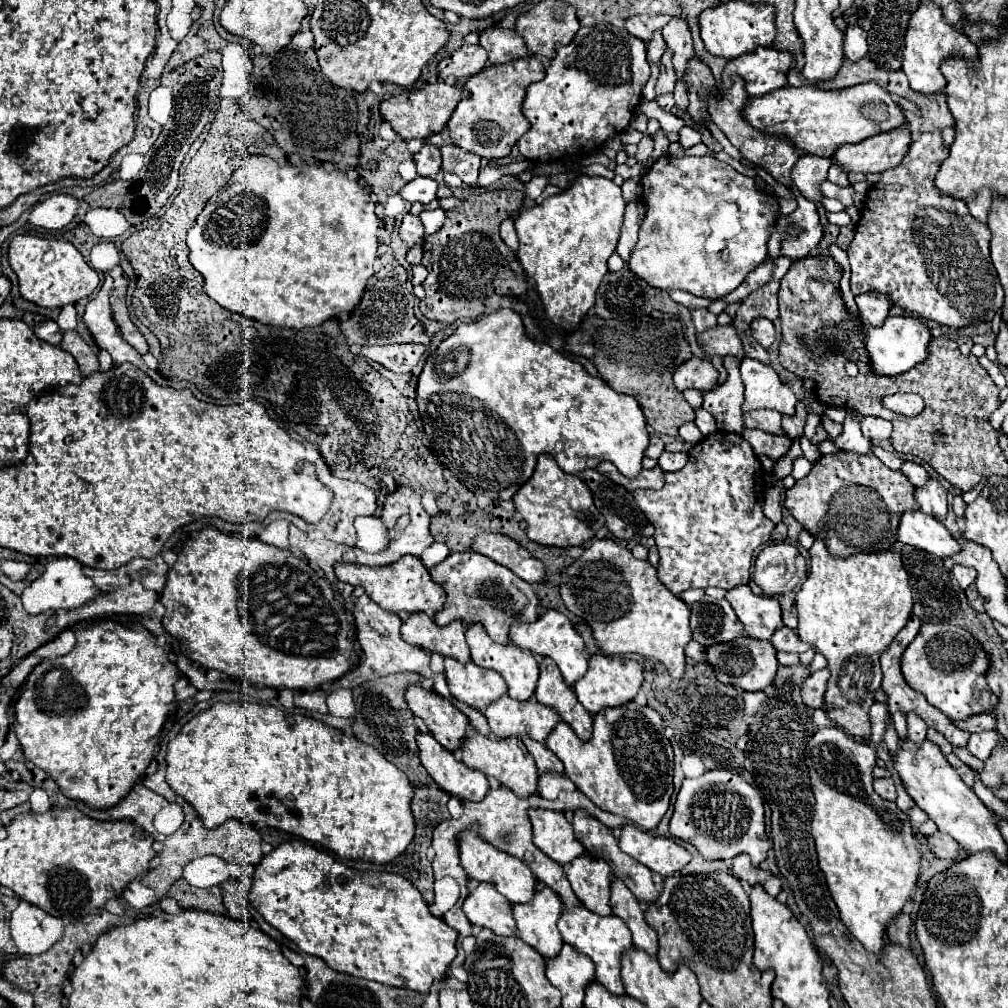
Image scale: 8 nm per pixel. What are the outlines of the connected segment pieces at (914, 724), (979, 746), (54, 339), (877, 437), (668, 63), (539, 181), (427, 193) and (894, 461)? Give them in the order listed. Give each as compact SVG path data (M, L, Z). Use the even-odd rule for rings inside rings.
M910 714L908 718L908 740L914 742L916 746L922 744L926 740L926 724L922 724L922 720L918 720L918 716Z
M998 730L978 732L978 734L970 736L968 752L974 754L976 758L980 758L980 760L986 760L996 746L1004 746L1004 744L1006 744L1006 738Z
M44 320L44 322L36 324L34 332L36 332L38 338L42 338L44 342L54 344L54 346L58 346L60 340L62 340L62 330L58 328L58 324L54 320Z
M866 416L862 420L862 432L866 438L870 438L872 442L882 442L890 438L892 432L892 424L884 418L876 418L876 416Z
M666 50L666 54L662 56L662 62L660 62L660 78L656 84L656 96L672 94L674 84L676 84L676 76L674 76L674 68L672 68L672 56L670 56L670 50Z
M534 176L530 182L526 182L524 184L524 188L522 188L522 192L526 194L526 198L538 198L540 194L542 194L542 190L546 188L546 184L548 184L548 178L546 176Z
M416 176L412 182L408 182L402 190L400 196L408 202L422 202L422 204L430 204L436 198L436 190L438 190L438 182L432 178L422 178Z
M872 445L873 454L878 457L887 467L892 470L900 470L903 460L900 459L894 452L889 452L879 446Z

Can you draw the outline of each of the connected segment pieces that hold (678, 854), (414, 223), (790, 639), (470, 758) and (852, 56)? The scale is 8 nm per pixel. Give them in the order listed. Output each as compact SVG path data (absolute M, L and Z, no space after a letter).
M630 824L622 826L620 850L662 876L670 876L690 862L688 850L676 840L654 836L652 832L640 830Z
M406 214L404 220L402 220L402 226L400 226L400 238L408 244L408 246L416 246L416 244L422 244L426 234L424 234L424 224L418 216L414 214Z
M782 626L774 632L772 636L772 644L774 646L784 646L784 652L794 652L794 654L802 654L810 648L810 644L802 642L796 634L796 630L790 630L788 626Z
M472 732L470 736L464 738L462 742L462 762L466 762L466 766L480 770L488 776L494 776L500 780L502 786L508 786L510 790L514 790L518 796L530 796L534 792L538 792L538 770L534 764L534 758L530 756L528 748L524 746L524 742L516 736L510 738L496 738L496 736L484 736L480 732Z
M848 26L844 32L844 52L846 58L856 62L868 54L868 44L866 44L866 32L860 26Z

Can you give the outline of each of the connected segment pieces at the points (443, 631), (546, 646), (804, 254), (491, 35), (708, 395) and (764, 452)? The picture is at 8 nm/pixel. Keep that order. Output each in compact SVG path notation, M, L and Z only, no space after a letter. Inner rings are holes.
M426 612L408 614L408 618L402 622L402 638L406 642L416 644L426 652L454 656L462 664L470 660L470 650L464 632L466 628L462 620L454 620L448 626L438 626Z
M552 608L544 610L536 622L518 622L516 620L510 628L510 640L514 644L518 644L520 648L532 650L534 654L550 656L558 664L568 686L574 686L574 682L580 680L584 676L584 672L588 670L588 658L586 658L584 642L582 642L580 634L576 632L574 624L564 614L560 614L558 610L552 610Z
M792 188L796 194L798 208L788 216L778 216L776 230L782 236L780 252L786 258L800 260L808 258L810 250L816 250L822 240L822 226L818 220L816 206L810 204L804 196L798 196L798 188Z
M486 28L480 32L480 46L488 52L488 62L490 64L502 64L502 62L512 62L524 56L530 56L530 50L526 48L522 36L514 30L506 28Z
M724 358L724 368L728 370L728 380L716 390L704 392L704 408L716 418L720 432L742 432L742 396L744 384L740 378L738 362L734 358Z
M744 428L742 436L744 436L744 440L748 440L752 444L754 452L758 456L768 456L770 460L774 460L774 464L790 450L790 444L792 444L792 440L786 436L774 436L774 434L756 430L756 428L754 430Z

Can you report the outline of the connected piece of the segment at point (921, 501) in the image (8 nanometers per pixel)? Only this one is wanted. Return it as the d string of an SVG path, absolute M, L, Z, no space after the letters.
M930 480L930 484L922 486L922 488L916 488L916 494L914 494L920 510L924 514L930 514L930 516L936 516L936 518L946 518L948 516L948 500L946 500L946 490L942 488L940 482L936 480Z

